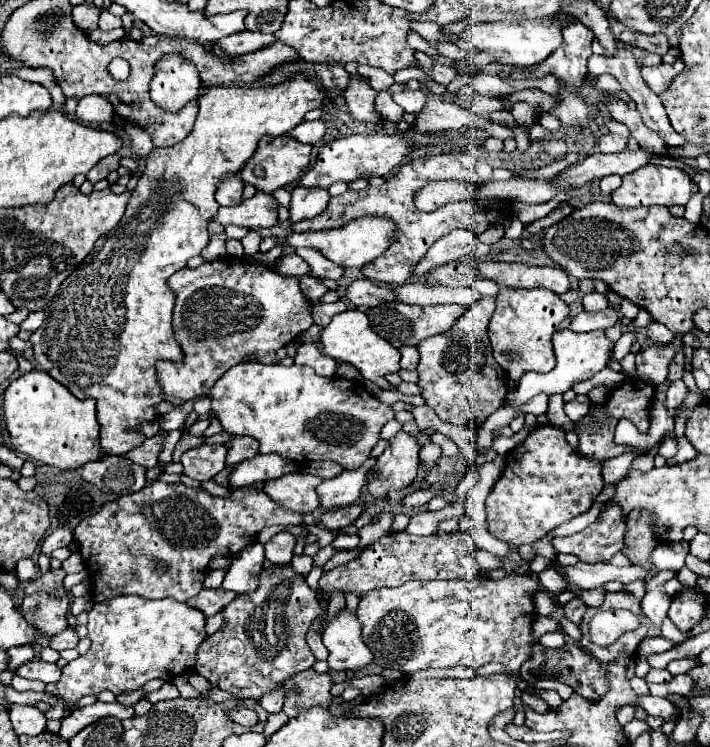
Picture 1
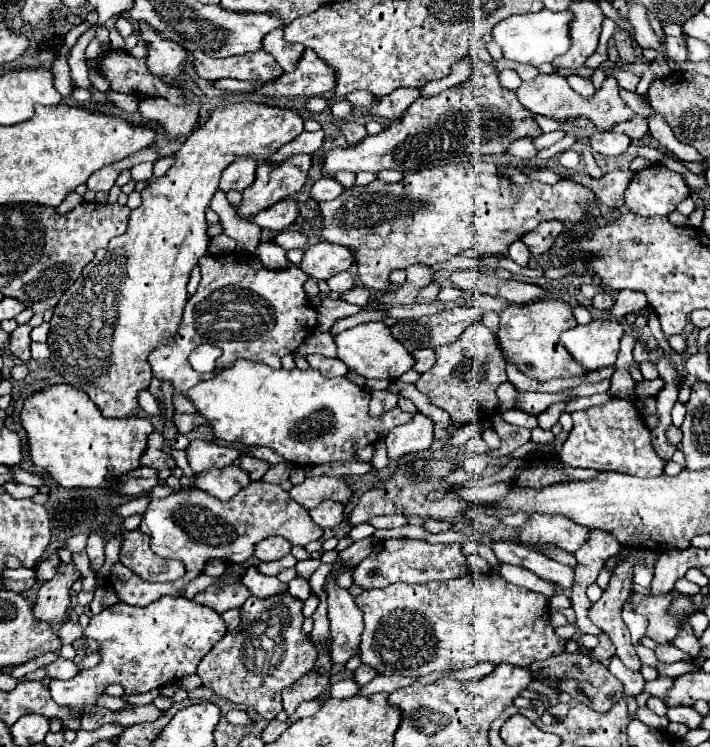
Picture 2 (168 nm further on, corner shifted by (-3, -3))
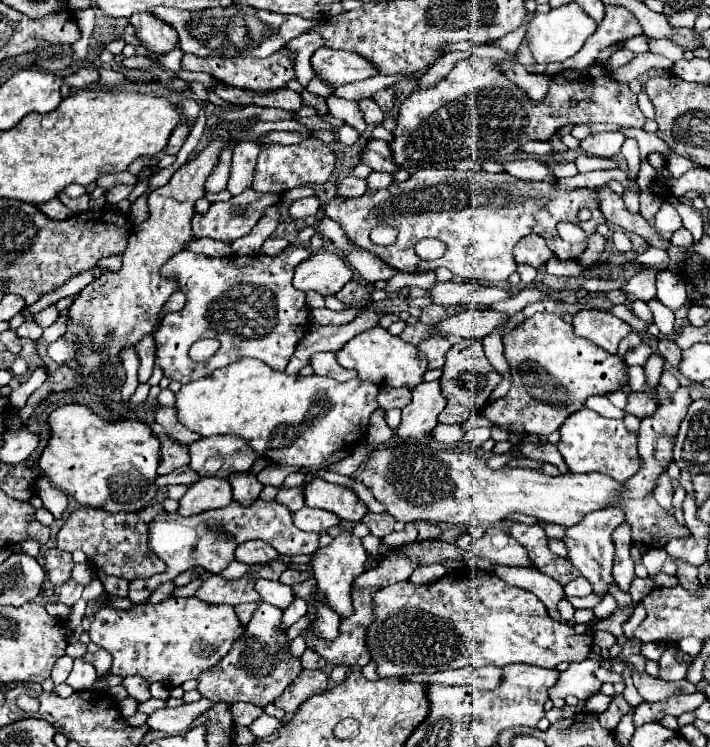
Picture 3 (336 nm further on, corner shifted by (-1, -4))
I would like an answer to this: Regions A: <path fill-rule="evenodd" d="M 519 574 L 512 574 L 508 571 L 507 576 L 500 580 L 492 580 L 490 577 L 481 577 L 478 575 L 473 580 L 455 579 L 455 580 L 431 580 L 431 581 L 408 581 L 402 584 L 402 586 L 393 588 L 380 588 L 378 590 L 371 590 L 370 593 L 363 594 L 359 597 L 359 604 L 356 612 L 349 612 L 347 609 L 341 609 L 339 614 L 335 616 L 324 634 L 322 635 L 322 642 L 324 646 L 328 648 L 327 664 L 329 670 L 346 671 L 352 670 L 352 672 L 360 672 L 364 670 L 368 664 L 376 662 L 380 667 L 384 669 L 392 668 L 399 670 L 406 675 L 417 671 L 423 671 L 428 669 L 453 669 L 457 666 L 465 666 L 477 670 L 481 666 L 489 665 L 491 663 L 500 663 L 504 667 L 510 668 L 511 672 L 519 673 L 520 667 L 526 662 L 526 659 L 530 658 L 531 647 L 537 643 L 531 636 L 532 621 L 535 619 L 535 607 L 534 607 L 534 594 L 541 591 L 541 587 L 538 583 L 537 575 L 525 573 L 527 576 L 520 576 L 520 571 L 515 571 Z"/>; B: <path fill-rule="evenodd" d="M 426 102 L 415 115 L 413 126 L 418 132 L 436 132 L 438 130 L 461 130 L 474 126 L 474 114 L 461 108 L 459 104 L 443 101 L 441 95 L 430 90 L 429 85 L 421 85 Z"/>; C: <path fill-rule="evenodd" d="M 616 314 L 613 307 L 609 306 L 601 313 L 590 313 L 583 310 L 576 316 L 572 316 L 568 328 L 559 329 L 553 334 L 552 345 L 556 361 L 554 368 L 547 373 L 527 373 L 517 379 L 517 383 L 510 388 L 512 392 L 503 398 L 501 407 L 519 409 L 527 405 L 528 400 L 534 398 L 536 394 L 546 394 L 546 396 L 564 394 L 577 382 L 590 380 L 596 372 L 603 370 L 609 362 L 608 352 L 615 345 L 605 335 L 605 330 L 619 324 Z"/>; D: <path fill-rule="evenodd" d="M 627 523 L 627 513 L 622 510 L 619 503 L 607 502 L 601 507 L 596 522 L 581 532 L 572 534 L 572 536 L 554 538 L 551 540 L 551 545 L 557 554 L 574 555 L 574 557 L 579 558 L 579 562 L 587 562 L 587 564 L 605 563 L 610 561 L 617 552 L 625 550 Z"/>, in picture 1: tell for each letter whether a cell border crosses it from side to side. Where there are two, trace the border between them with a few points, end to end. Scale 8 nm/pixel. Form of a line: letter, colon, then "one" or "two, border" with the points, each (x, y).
A: two, border (354, 612), (360, 625), (361, 639), (372, 651), (375, 661)
B: one
C: two, border (567, 328), (581, 332), (595, 329), (602, 329), (604, 331)
D: one

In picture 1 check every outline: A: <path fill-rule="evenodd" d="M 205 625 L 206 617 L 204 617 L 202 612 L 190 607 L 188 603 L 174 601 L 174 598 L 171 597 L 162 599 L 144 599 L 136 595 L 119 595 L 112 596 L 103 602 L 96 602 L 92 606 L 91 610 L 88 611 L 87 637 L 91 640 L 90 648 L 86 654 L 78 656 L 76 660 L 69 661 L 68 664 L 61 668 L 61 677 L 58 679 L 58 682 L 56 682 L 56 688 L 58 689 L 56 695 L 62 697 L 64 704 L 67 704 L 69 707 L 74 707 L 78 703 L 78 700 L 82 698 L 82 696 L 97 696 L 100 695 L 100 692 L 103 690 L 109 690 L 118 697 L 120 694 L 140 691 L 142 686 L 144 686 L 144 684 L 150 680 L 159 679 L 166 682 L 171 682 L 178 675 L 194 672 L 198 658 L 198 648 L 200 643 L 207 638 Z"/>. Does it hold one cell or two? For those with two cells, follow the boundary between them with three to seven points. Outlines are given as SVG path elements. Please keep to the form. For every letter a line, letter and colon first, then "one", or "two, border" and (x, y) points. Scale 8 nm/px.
A: one

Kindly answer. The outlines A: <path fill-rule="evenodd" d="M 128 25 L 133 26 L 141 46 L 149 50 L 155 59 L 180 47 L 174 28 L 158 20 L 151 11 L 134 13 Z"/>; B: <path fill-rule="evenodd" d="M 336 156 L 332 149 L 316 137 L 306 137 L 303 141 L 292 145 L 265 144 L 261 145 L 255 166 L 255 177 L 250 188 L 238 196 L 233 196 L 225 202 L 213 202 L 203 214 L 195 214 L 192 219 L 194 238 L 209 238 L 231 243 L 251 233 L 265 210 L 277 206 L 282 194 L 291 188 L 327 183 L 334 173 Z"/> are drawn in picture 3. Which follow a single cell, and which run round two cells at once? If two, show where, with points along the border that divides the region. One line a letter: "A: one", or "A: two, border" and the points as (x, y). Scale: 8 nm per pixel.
A: one
B: two, border (250, 187), (258, 191), (282, 193)

